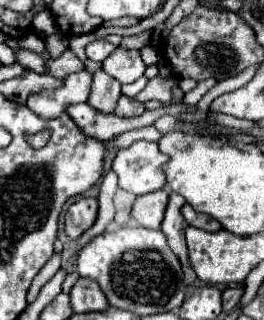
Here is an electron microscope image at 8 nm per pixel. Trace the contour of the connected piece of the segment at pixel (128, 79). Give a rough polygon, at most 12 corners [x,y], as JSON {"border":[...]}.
{"border":[[117,48],[103,68],[121,84],[145,72],[139,50]]}

